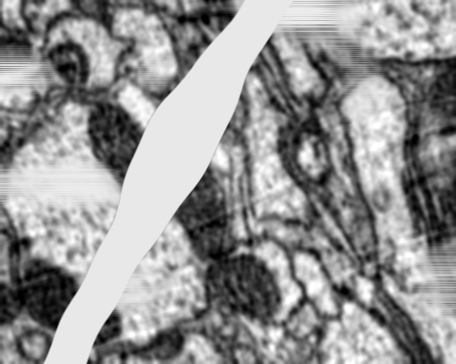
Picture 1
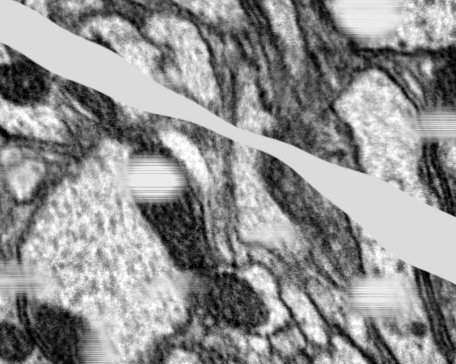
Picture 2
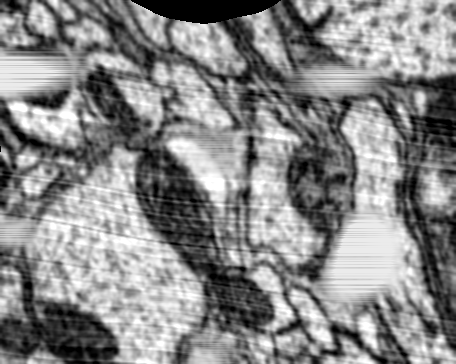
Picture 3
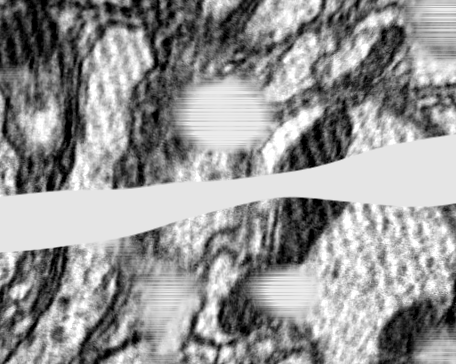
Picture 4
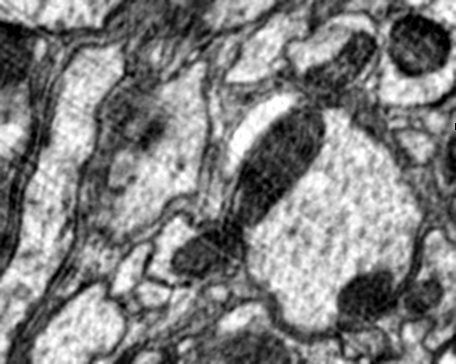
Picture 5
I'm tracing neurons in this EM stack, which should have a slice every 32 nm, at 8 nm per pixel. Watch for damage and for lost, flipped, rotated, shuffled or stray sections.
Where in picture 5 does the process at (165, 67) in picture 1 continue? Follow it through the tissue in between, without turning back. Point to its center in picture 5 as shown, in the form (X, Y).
(261, 56)

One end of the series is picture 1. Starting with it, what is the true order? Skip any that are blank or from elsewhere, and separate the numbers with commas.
1, 2, 3, 4, 5

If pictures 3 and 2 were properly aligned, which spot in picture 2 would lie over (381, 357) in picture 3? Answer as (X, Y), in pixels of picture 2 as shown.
(372, 358)

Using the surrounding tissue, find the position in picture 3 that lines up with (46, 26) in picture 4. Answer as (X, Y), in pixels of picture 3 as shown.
(440, 108)

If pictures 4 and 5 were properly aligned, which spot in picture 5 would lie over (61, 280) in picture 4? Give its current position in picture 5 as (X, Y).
(19, 234)

